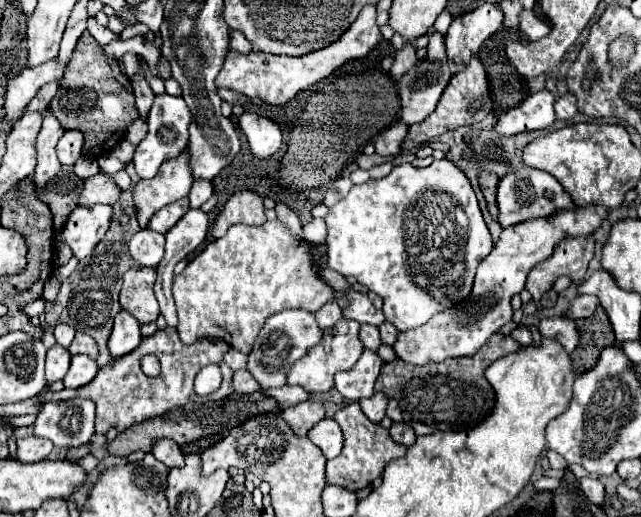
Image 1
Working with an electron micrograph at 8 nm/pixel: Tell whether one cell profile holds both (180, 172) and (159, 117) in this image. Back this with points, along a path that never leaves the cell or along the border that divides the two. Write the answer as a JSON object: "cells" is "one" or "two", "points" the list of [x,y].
{"cells":"two","points":[[141,180],[153,179],[158,174],[158,171],[160,170],[162,163],[169,162],[170,159],[177,159],[185,150],[187,150]]}

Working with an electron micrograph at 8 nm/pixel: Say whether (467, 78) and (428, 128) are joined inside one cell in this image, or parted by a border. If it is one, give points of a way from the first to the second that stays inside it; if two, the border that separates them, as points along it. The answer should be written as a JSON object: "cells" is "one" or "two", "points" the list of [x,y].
{"cells":"one","points":[[462,105]]}

